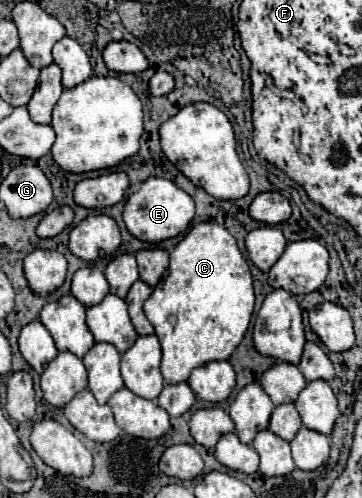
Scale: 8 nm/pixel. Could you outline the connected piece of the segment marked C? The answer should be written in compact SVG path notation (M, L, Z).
M214 222L196 224L170 252L170 266L144 304L144 314L152 322L162 346L162 376L166 384L188 380L190 372L212 360L228 360L242 342L254 312L254 288L250 266L246 264L236 238Z

